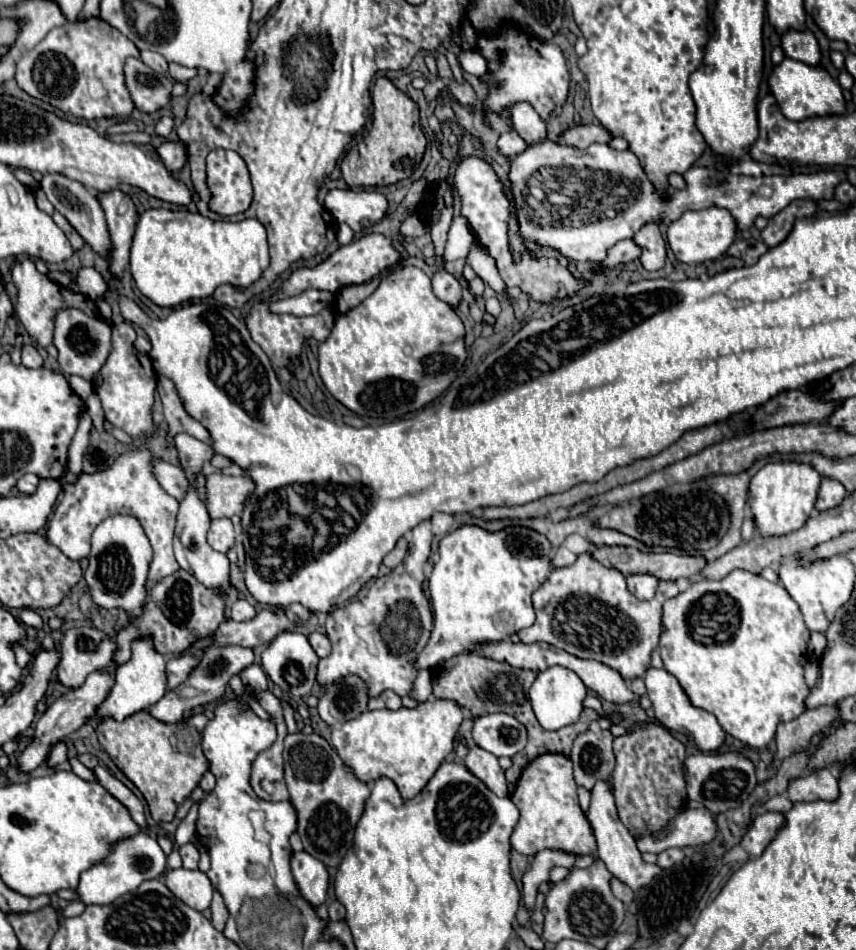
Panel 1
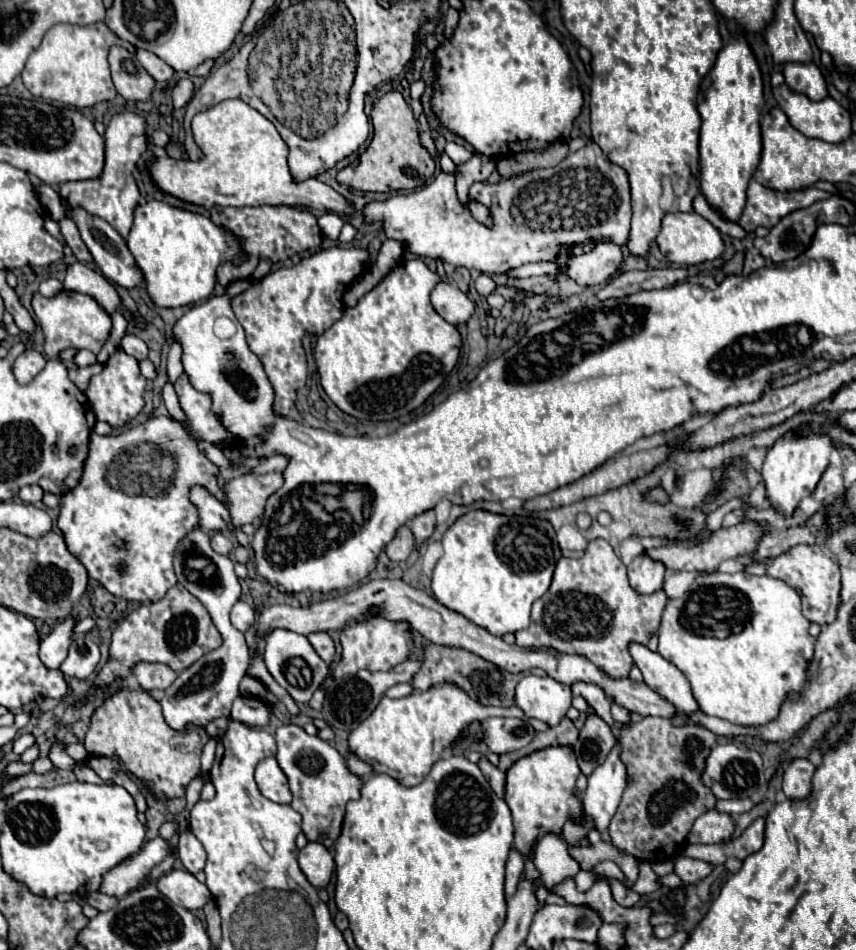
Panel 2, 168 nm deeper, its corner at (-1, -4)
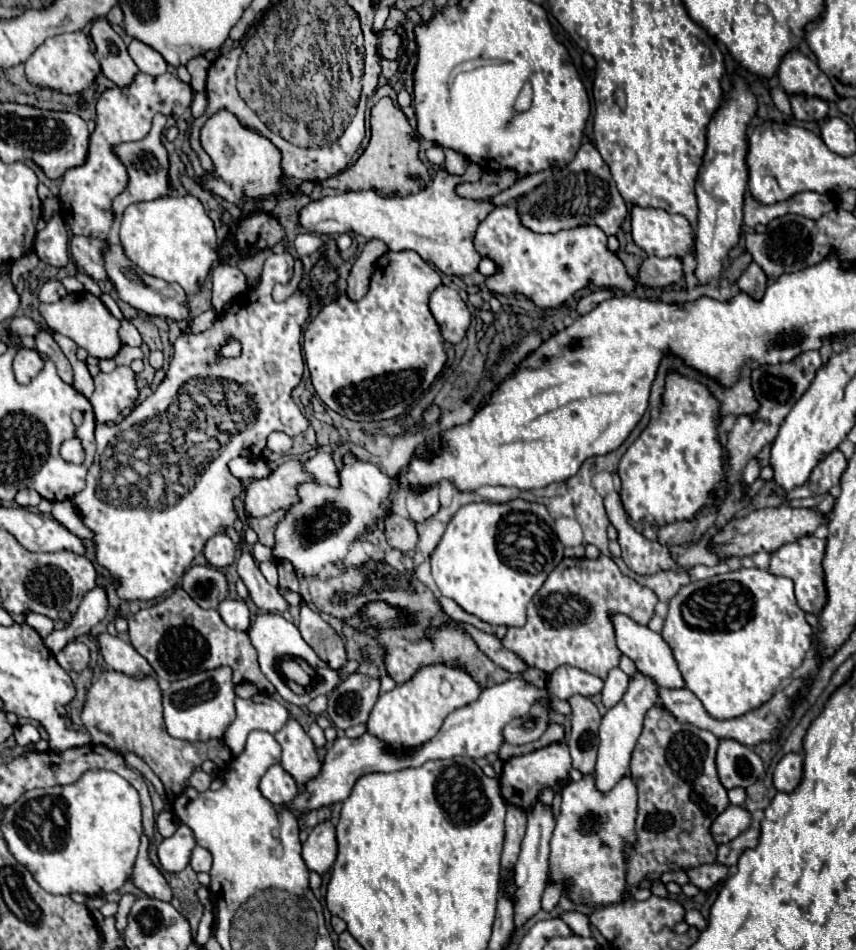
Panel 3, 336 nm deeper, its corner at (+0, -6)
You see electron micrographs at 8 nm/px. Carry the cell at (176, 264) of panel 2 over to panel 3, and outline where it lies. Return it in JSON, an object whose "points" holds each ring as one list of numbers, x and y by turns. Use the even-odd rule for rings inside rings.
{"points":[[195,196,157,198,129,204,121,218,121,246,125,256,145,274,165,282,177,282,187,294,197,294,197,280,205,280,219,260,213,220]]}

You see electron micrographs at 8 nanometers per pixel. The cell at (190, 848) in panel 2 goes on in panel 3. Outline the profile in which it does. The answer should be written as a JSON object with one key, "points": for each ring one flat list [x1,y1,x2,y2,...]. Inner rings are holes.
{"points":[[197,846,197,848,193,850,193,856,191,856,191,868,193,868,195,872,209,872,211,862,213,862,213,858,211,858,211,852,207,852,207,848]]}

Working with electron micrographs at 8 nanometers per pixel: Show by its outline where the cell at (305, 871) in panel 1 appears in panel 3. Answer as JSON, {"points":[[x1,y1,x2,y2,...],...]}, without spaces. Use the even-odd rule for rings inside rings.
{"points":[[323,820,309,832,309,838,303,842,303,860,309,870,323,874,333,866,335,856,335,826,331,820]]}

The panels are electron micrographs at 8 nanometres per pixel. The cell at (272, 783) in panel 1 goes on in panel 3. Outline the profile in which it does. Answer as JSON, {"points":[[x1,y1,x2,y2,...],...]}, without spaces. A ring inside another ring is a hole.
{"points":[[279,764,271,766,259,782,261,794,273,804,291,802,297,796,297,784,289,772,285,772]]}

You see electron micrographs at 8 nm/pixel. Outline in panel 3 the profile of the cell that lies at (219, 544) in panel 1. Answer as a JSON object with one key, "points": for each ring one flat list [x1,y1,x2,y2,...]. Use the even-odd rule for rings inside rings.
{"points":[[215,534,205,542,203,554,207,564,211,564,213,568,227,568,235,562,235,550,237,546,227,534]]}

